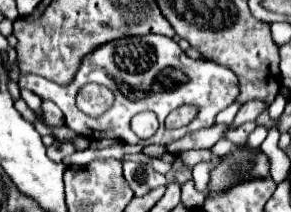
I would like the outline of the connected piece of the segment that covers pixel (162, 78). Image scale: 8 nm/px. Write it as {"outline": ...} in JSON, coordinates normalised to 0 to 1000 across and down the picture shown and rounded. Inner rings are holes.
{"outline":[[[564,165],[419,175],[419,184],[378,193],[351,222],[330,222],[323,241],[309,241],[309,259],[296,259],[296,278],[282,278],[275,325],[261,335],[247,392],[234,392],[234,401],[172,392],[165,373],[144,373],[137,354],[69,354],[62,401],[69,401],[69,420],[103,420],[137,467],[172,467],[179,486],[192,486],[206,505],[206,524],[220,533],[227,590],[282,646],[302,646],[302,656],[309,646],[323,646],[323,656],[385,646],[385,656],[412,656],[433,675],[481,675],[481,684],[515,684],[515,675],[577,684],[667,608],[729,599],[742,542],[770,505],[784,505],[818,448],[818,373],[784,316],[763,316],[763,307],[749,307],[735,288],[708,288],[708,278],[653,278],[605,212],[598,184],[564,175]],[[296,392],[344,392],[392,439],[385,505],[357,542],[323,552],[323,561],[302,542],[282,542],[254,495],[261,429]],[[632,486],[667,486],[687,505],[680,590],[646,590],[625,608],[550,599],[550,627],[529,637],[522,665],[481,656],[474,637],[454,627],[454,608],[447,608],[454,542],[467,542],[481,524],[529,524],[557,590],[570,542]]]}

